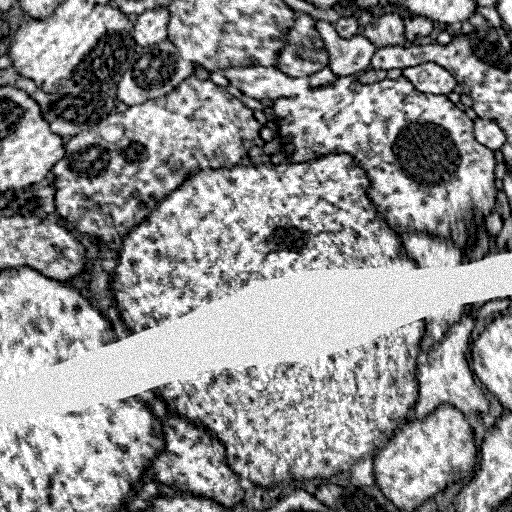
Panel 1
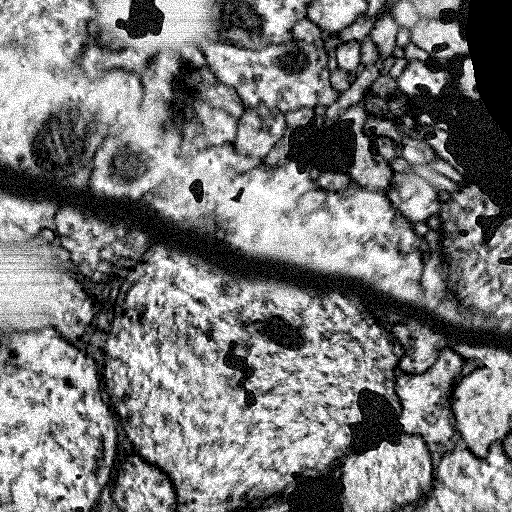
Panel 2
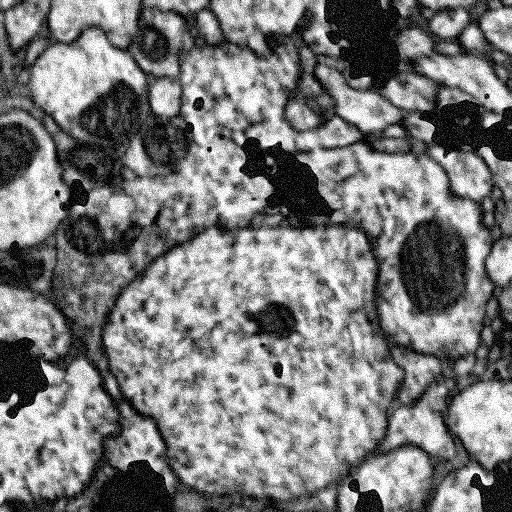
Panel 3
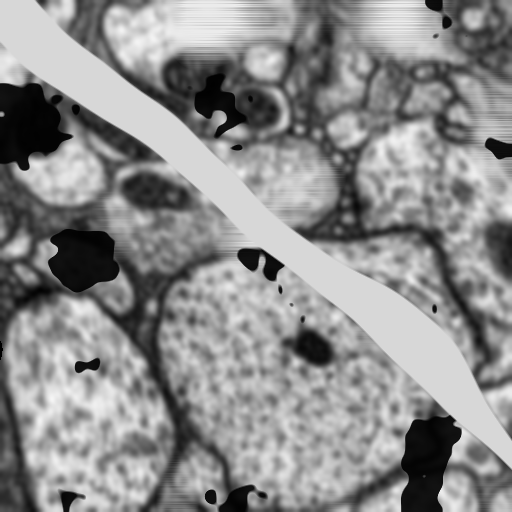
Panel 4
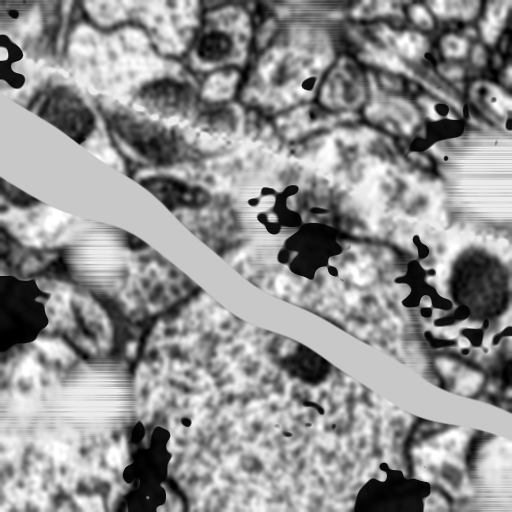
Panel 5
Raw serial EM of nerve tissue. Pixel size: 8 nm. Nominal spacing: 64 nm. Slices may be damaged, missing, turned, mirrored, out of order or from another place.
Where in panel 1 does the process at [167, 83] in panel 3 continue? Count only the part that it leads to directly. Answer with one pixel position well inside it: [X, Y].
[151, 27]

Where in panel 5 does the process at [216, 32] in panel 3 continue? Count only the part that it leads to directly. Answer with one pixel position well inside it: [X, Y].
[266, 32]

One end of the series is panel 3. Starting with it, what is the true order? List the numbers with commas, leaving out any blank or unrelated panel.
3, 1, 5, 4, 2

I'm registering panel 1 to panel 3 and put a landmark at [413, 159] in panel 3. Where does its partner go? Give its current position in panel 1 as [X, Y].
[384, 84]

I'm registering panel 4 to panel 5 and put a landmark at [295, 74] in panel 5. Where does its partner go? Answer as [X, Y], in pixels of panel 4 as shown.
[340, 77]

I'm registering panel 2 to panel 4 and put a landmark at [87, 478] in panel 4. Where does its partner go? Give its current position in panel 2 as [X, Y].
[25, 478]

